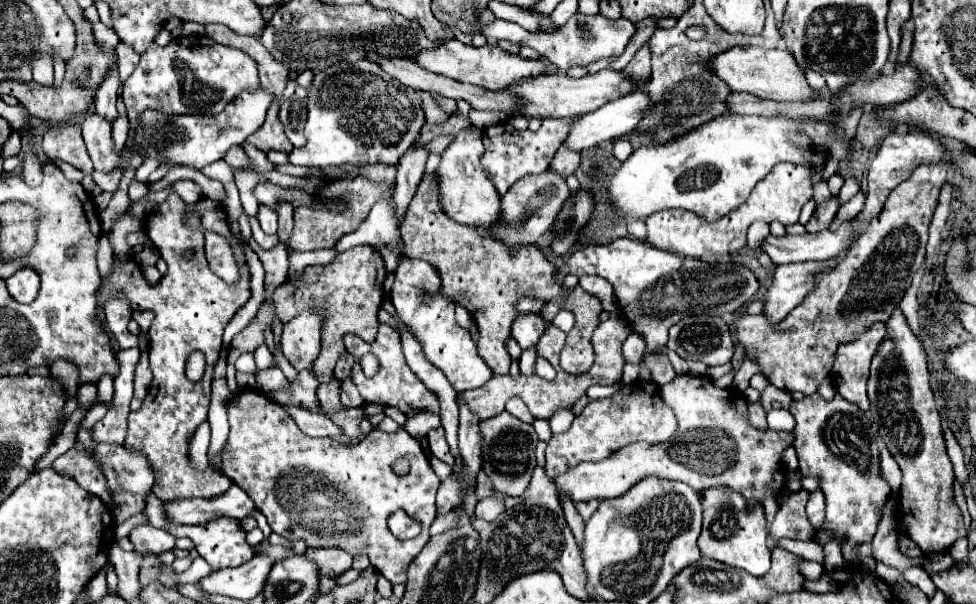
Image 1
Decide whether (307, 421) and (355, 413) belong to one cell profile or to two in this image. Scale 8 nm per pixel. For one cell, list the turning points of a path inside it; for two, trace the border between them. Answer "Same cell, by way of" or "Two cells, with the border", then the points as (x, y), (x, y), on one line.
Two cells, with the border (318, 413), (322, 414), (323, 416), (326, 416), (329, 420), (331, 420), (331, 422), (334, 422), (344, 432), (343, 438)

